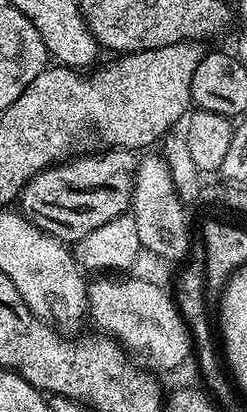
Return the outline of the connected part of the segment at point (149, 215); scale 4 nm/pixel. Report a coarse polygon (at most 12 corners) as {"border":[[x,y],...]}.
{"border":[[161,153],[137,159],[129,209],[141,249],[178,264],[187,207]]}

